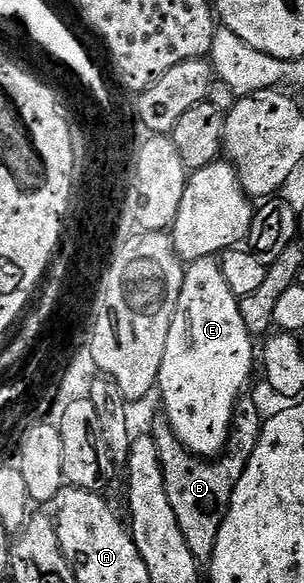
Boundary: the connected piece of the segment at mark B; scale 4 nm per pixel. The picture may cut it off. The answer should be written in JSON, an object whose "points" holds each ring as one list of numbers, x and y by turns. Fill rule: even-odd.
{"points":[[246,393,239,397,233,414,233,427,229,430,228,448,224,454,212,461,192,455,181,444,179,437,175,437,175,429,171,429,171,421,164,413,157,413,153,419,151,437,159,449,167,497,171,501,171,509,175,509,175,521,179,521,179,529,183,529,183,537,187,537,187,549,191,549,191,553,199,561,213,558,213,546,231,505,233,490,239,477,245,472,251,453,255,453,255,445,261,436,263,414,261,415,251,395]]}

